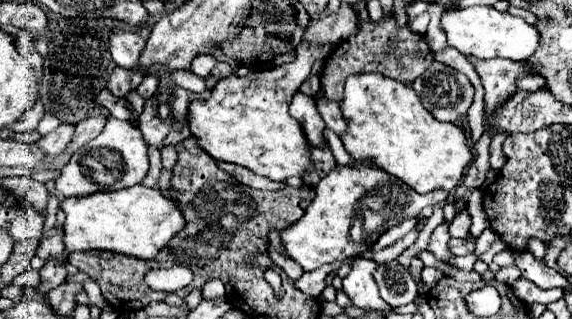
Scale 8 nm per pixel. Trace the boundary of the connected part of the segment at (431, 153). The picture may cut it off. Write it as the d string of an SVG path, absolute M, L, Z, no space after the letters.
M363 73L347 77L341 111L349 123L347 133L341 137L349 155L357 161L375 161L377 167L399 177L417 193L429 193L435 189L453 191L465 175L469 163L473 161L473 151L465 129L455 123L435 121L435 117L431 117L431 113L419 101L419 95L397 79L389 79L381 73Z

